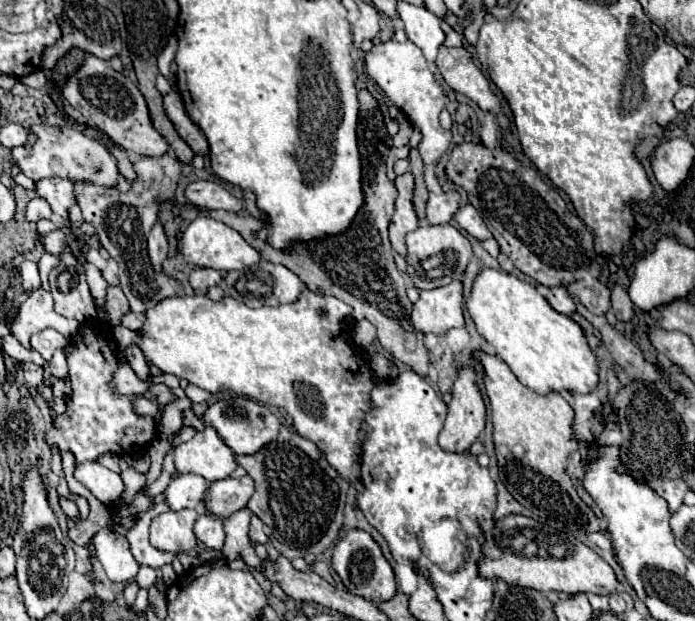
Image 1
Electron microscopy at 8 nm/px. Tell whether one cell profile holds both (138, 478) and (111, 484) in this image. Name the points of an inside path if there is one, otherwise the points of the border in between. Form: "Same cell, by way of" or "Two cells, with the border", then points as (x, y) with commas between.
Two cells, with the border (111, 507), (111, 503), (119, 499), (119, 497), (123, 494), (124, 491), (124, 481), (122, 481), (120, 475)

